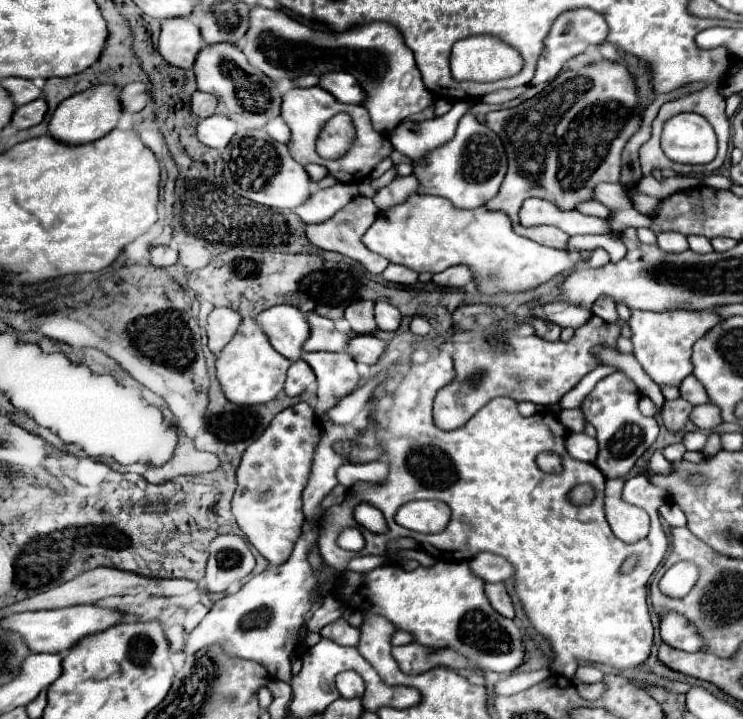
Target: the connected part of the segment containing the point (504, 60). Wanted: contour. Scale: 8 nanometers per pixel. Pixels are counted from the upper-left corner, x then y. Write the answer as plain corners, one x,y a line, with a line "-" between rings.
472,36
454,44
450,68
452,68
452,78
456,81
491,82
518,74
522,68
522,58
514,48
496,40
494,36

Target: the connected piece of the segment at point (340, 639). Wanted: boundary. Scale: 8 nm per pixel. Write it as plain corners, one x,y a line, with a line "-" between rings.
338,618
338,620
330,622
328,626
324,626
320,630
320,634
324,638
330,638
330,640
342,644
342,646
356,646
358,638
360,638
360,630
352,628
344,618

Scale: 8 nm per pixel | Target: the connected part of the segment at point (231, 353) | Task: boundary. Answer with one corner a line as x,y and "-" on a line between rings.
242,320
238,332
230,340
230,344
216,354
216,378
228,402
240,406
256,406
274,400
286,380
286,370
290,368
290,360
278,354
264,332
260,332
254,320

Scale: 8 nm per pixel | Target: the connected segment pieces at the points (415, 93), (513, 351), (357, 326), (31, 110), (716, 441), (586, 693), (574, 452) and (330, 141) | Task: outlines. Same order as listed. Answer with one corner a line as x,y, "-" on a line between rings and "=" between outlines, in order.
254,6
250,10
250,28
246,32
242,52
252,66
260,68
274,82
296,80
310,74
308,70
322,62
338,64
342,70
352,74
368,94
364,104
378,132
390,132
404,118
422,112
434,100
422,84
412,50
404,44
400,30
388,22
368,22
346,32
318,32
286,16
282,10
=
590,316
590,320
582,324
568,342
550,342
536,334
518,336
514,326
498,328
494,332
466,332
474,338
470,342
454,342
452,360
456,376
452,384
440,388
434,400
434,424
438,428
444,428
446,432
464,426
484,404
498,396
508,396
516,402
528,400
540,406
556,404
570,388
580,382
584,374
592,372
598,366
596,358
590,354
592,346
616,346
620,326
604,322
598,316
=
358,300
346,308
346,320
356,334
370,334
376,330
374,322
374,302
372,300
=
38,98
30,104
24,104
24,106
18,106
16,112
14,112
14,118
12,118
12,124
20,130
24,128
30,128
30,126
36,126
42,122
44,114
48,110
48,104
44,98
=
708,434
708,442
706,442
702,454
704,454
704,456
714,456
714,454
720,452
720,450
722,450
720,436
718,436
718,434
=
596,682
596,684
578,684
576,686
578,692
586,698
586,700
598,700
604,692
604,682
=
584,432
568,434
566,448
568,448
570,456
574,456
576,460
582,460
582,462
594,462
596,454
598,454
598,442
596,442
596,438
586,436
=
346,114
334,116
318,136
318,144
316,144
318,154
322,158
332,158
332,160
340,158
348,150
352,136
354,136
354,126
350,116

